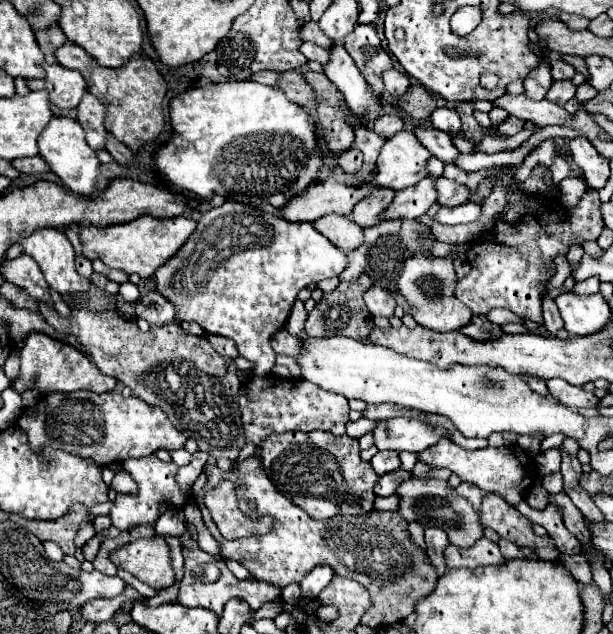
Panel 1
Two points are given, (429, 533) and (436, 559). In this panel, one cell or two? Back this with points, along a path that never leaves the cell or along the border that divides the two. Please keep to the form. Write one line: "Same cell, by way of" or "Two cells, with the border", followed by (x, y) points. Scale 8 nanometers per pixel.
Same cell, by way of (434, 556)

